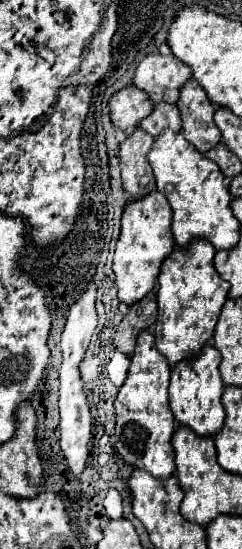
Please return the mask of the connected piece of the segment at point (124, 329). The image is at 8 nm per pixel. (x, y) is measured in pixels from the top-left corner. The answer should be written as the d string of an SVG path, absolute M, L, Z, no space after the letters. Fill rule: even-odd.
M150 291L144 299L130 305L130 311L124 315L122 323L118 325L114 345L124 355L134 353L136 337L142 329L148 329L156 321L156 291Z

